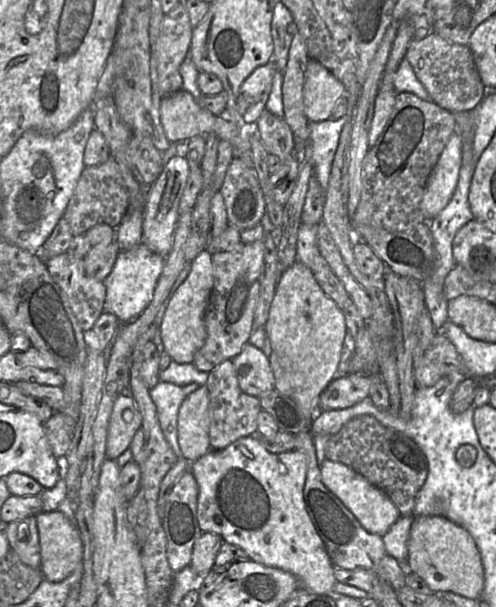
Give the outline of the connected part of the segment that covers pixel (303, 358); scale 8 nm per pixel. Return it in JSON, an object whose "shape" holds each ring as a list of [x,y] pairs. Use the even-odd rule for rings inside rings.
{"shape":[[[296,261],[279,278],[265,329],[273,351],[277,354],[279,363],[291,385],[292,400],[306,418],[314,420],[316,414],[321,411],[322,392],[338,374],[343,344],[348,331],[344,314],[334,300],[323,291],[312,270]]]}

